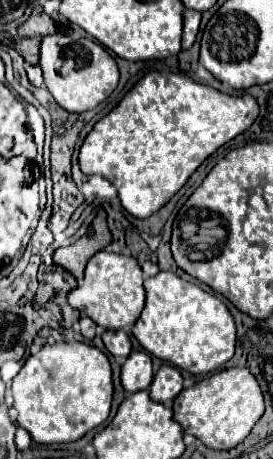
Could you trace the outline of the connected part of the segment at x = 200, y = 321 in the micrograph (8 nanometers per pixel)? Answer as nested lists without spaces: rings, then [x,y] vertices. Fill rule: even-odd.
[[[171,271],[147,277],[145,291],[145,309],[133,325],[133,335],[149,353],[193,375],[211,373],[233,357],[237,329],[227,305],[219,297]]]

